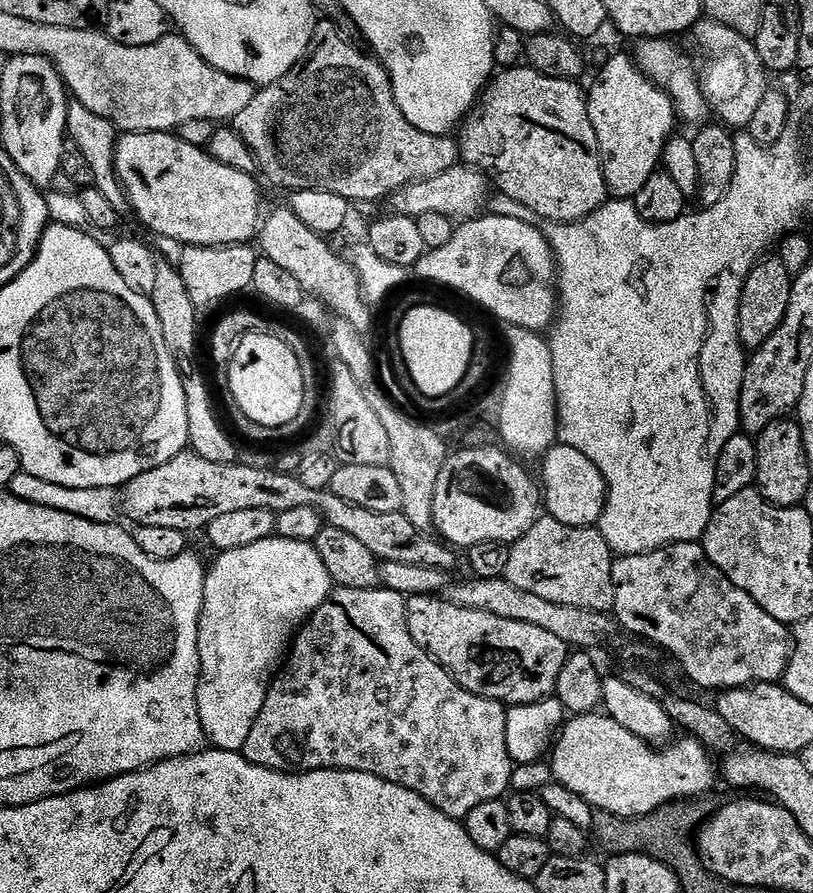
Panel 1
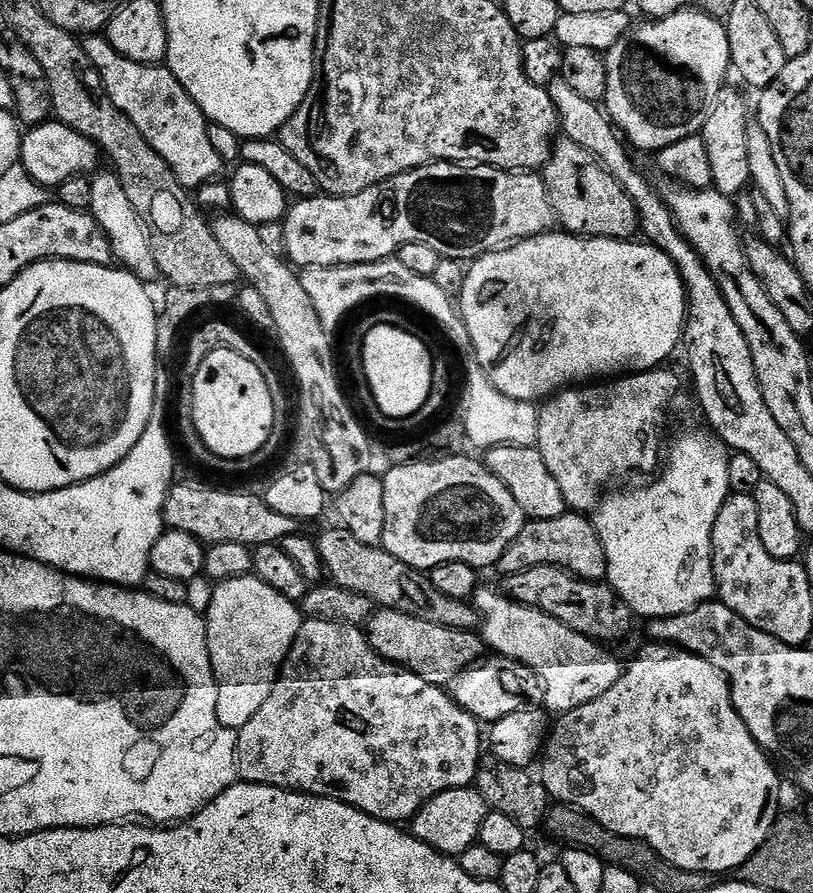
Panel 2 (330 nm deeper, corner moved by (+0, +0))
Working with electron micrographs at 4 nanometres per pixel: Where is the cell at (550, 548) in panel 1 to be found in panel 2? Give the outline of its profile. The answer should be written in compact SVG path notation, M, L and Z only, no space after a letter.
M571 510L558 518L545 520L528 520L524 529L510 542L510 546L502 554L502 558L494 565L501 577L513 576L522 570L530 570L534 566L554 566L580 576L583 580L603 581L608 574L606 550L587 515L577 514Z

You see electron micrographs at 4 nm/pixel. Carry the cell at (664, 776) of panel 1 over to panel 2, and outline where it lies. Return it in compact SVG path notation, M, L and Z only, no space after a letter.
M648 642L648 645L641 650L640 657L629 668L627 665L621 671L618 682L614 682L614 686L610 686L606 694L594 698L594 702L563 713L557 720L560 721L557 724L555 721L551 725L548 739L542 749L542 764L544 760L542 783L553 801L586 813L615 836L625 836L649 844L663 860L691 872L735 873L751 856L756 855L769 843L768 835L771 834L772 827L775 829L778 824L776 803L780 800L780 776L776 773L775 766L768 761L771 760L769 753L765 752L760 743L752 737L746 722L742 722L732 701L728 679L714 666L710 666L706 658L695 656L694 653L686 652L683 648Z

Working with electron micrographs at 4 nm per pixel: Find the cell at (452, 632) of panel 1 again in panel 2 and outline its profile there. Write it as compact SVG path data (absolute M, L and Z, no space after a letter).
M389 608L373 611L366 625L366 635L370 646L383 660L398 664L437 686L446 686L458 673L473 667L486 652L483 639L475 631L459 632L446 626L434 626L422 622L422 618Z

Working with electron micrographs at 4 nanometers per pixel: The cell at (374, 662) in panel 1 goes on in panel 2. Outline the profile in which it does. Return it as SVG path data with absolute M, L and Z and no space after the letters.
M305 619L301 623L298 634L294 638L292 648L288 651L288 659L284 661L280 674L277 679L274 690L270 694L270 698L266 698L266 702L262 702L262 707L258 709L258 714L254 714L254 718L250 718L250 722L246 722L246 726L239 728L236 734L236 771L239 779L246 784L265 784L271 788L284 788L287 792L302 792L305 796L324 796L327 800L340 800L343 804L354 806L358 810L362 810L366 814L370 814L379 820L389 822L408 822L412 817L418 814L418 810L422 810L422 806L426 806L426 802L430 802L430 798L434 798L438 794L442 794L446 790L454 790L455 788L467 788L475 781L476 771L480 769L482 763L482 755L480 756L480 740L482 744L482 732L480 736L481 721L476 720L466 710L462 710L460 706L453 702L452 697L448 695L443 687L426 682L418 674L414 674L410 670L401 668L398 664L392 664L389 660L383 660L380 655L373 650L368 641L365 629L354 624L343 624L342 622L330 622L329 620L313 620Z

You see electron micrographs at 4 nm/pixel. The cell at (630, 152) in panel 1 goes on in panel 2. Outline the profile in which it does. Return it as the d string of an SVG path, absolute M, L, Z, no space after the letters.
M683 8L681 12L648 18L643 22L645 24L633 23L628 33L618 38L618 42L608 49L606 94L602 104L613 125L629 145L632 143L644 152L655 154L674 142L682 142L682 138L697 135L703 129L714 98L725 87L724 75L732 68L732 55L727 27L706 12Z

